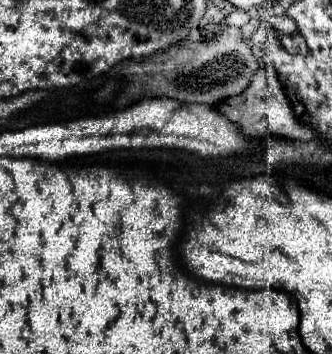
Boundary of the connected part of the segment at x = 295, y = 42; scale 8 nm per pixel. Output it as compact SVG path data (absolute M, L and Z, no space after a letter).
M300 33L282 35L282 43L284 43L286 51L290 51L290 53L292 54L309 54L309 49L306 45L306 41Z

